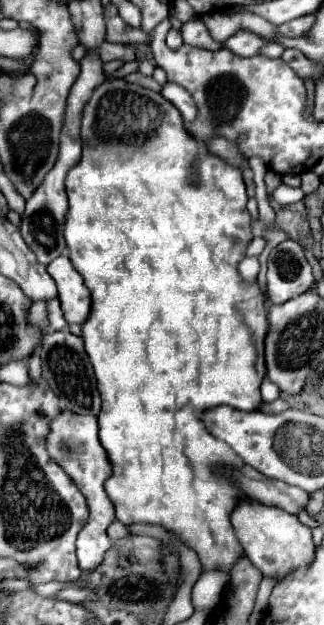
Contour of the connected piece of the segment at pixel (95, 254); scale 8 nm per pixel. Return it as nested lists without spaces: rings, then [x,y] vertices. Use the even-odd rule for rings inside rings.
[[[110,79],[98,85],[82,111],[82,157],[66,177],[68,213],[64,223],[64,237],[70,251],[70,261],[74,263],[76,271],[84,277],[84,283],[92,293],[92,311],[86,323],[82,325],[82,337],[86,343],[86,353],[94,365],[98,391],[102,395],[102,411],[98,415],[100,443],[108,451],[114,469],[112,477],[106,481],[106,493],[116,505],[116,519],[162,525],[168,531],[176,533],[188,547],[192,547],[198,553],[204,571],[208,569],[230,571],[232,563],[244,555],[242,547],[238,547],[238,539],[234,539],[234,531],[230,531],[230,517],[228,517],[230,507],[234,507],[234,499],[238,499],[242,491],[234,487],[230,481],[226,481],[226,477],[218,477],[214,473],[214,467],[218,465],[236,467],[242,465],[242,459],[238,459],[230,449],[226,449],[226,445],[220,445],[220,441],[204,429],[200,415],[206,409],[218,405],[230,405],[242,411],[250,411],[258,409],[258,405],[262,403],[258,387],[264,375],[256,373],[256,349],[252,345],[252,335],[246,323],[242,321],[242,315],[236,311],[234,297],[230,293],[230,287],[242,287],[244,283],[244,279],[240,279],[238,273],[238,263],[246,255],[246,247],[252,241],[252,231],[250,231],[250,213],[246,211],[248,197],[240,169],[234,169],[218,155],[206,153],[204,147],[196,143],[182,125],[184,121],[182,115],[178,115],[178,109],[156,91],[150,91],[136,83],[128,83],[124,79]],[[194,161],[198,161],[196,165],[198,185],[190,185],[190,173],[194,171],[192,169]]]

